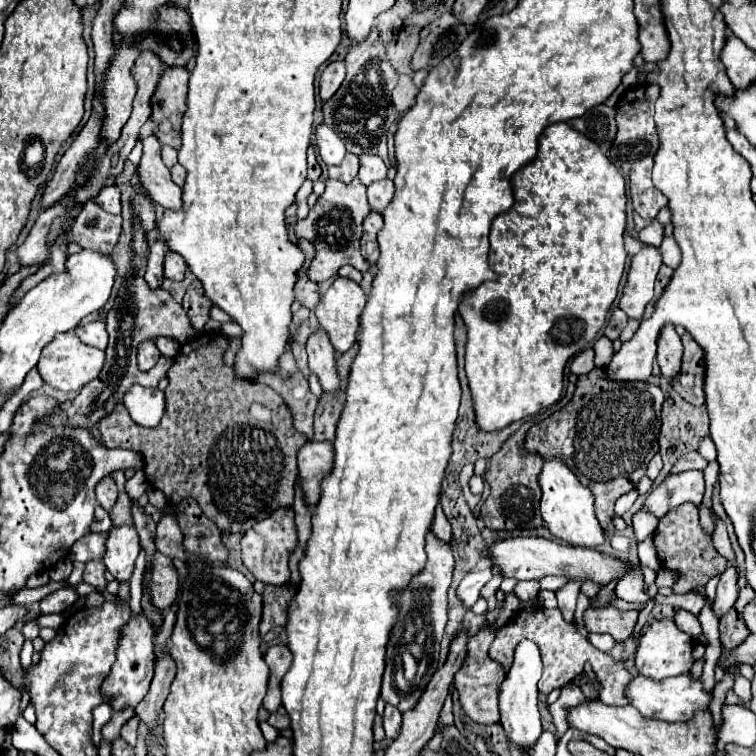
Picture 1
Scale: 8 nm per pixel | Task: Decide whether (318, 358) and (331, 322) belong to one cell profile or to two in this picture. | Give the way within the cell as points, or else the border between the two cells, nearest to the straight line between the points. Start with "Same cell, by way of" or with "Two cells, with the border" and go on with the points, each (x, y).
Two cells, with the border (320, 328), (323, 328), (327, 332), (327, 335), (329, 336), (329, 341), (331, 342), (331, 345), (335, 348), (336, 351)

